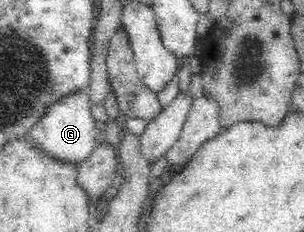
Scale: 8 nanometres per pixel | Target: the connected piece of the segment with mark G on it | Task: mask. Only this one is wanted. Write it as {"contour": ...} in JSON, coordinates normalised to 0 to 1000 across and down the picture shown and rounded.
{"contour":[[[243,401],[230,418],[211,418],[197,444],[164,457],[145,513],[132,513],[79,595],[86,612],[105,612],[128,651],[184,694],[257,720],[260,703],[289,685],[313,642],[309,573],[316,573],[313,513],[299,491],[293,409]]]}

